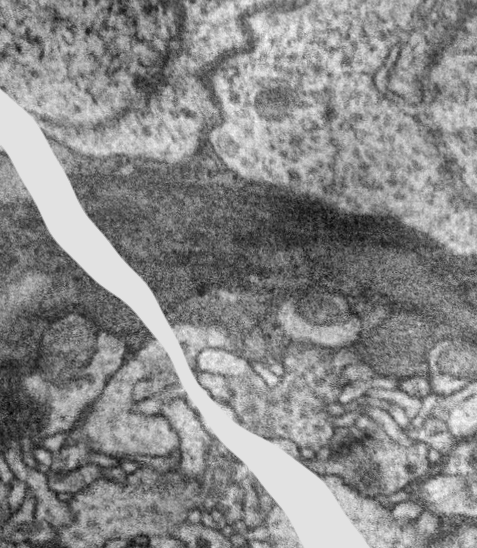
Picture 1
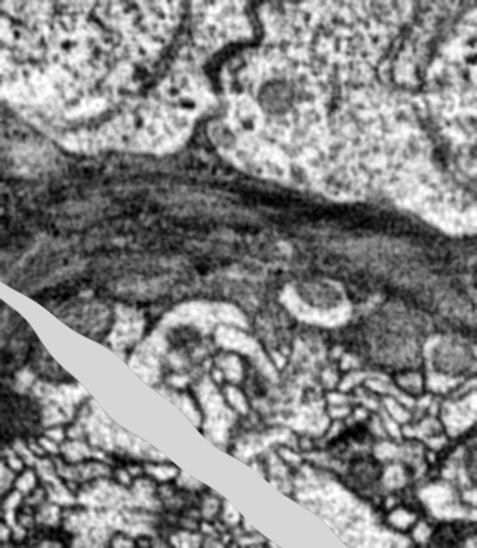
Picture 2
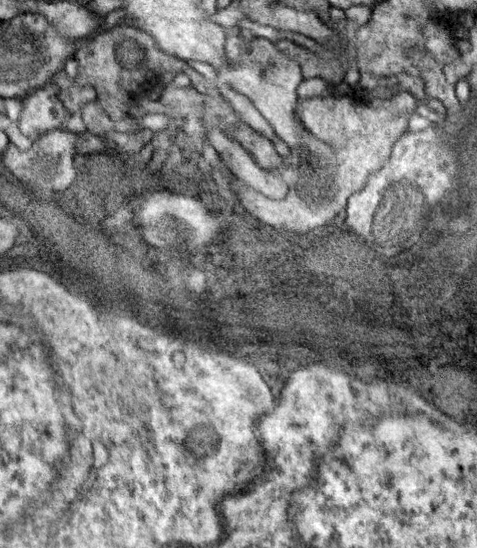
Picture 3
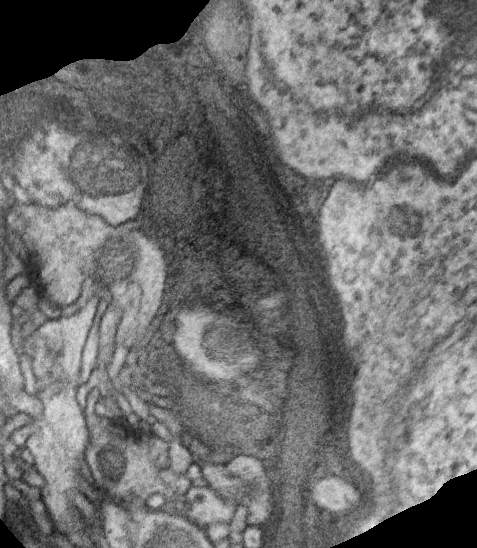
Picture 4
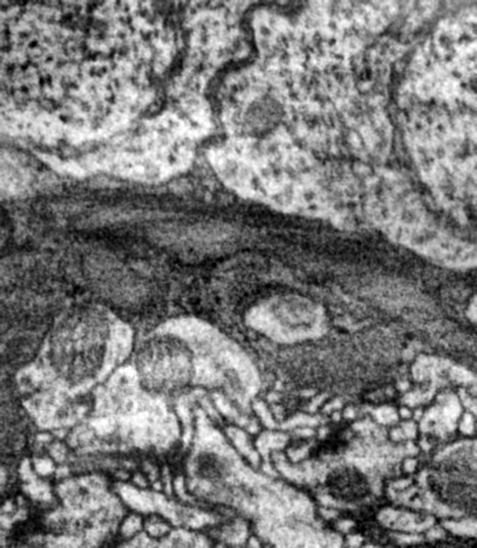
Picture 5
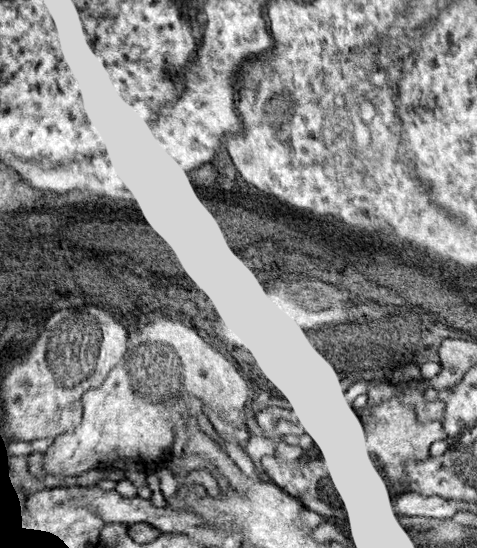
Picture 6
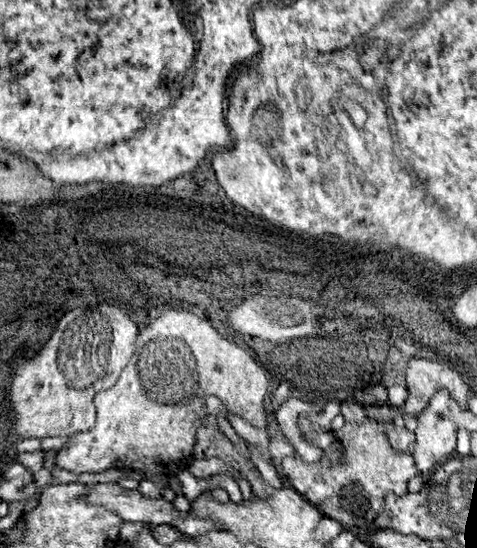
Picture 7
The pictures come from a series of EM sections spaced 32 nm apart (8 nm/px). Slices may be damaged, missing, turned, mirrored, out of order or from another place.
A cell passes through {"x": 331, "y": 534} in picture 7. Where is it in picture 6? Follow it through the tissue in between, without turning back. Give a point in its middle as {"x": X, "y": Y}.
{"x": 309, "y": 520}

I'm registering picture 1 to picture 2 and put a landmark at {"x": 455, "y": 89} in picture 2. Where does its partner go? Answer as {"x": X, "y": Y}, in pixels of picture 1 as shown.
{"x": 455, "y": 100}

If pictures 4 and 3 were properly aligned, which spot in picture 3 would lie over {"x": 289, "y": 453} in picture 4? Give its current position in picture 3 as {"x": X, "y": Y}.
{"x": 59, "y": 217}

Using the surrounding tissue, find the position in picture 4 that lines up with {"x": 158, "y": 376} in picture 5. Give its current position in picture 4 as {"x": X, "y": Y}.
{"x": 105, "y": 257}

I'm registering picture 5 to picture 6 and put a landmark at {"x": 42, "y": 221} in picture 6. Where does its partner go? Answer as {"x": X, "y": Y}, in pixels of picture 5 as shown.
{"x": 60, "y": 210}

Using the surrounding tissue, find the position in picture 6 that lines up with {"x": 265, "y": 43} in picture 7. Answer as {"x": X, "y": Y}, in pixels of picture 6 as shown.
{"x": 283, "y": 40}

